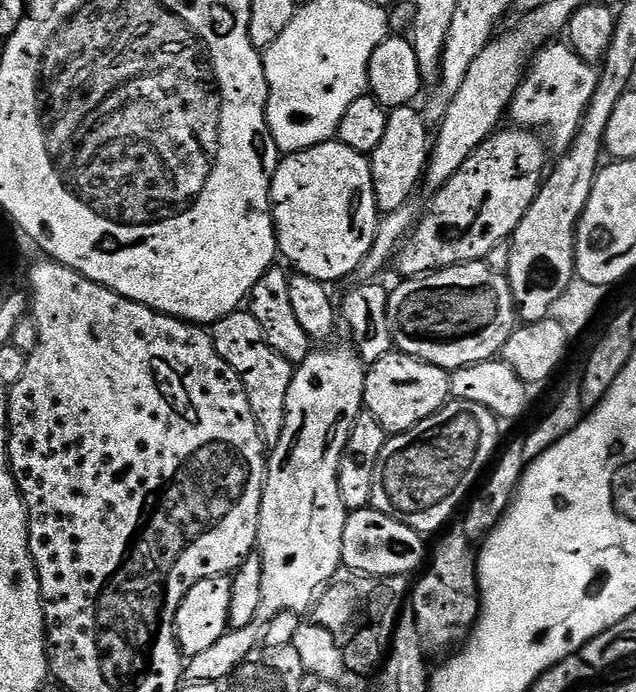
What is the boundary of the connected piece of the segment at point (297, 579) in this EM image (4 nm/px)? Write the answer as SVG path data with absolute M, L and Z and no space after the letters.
M324 346L321 350L314 350L309 354L309 356L303 360L301 364L293 371L292 381L290 382L290 394L286 394L286 418L284 419L284 425L282 426L282 438L278 438L278 442L271 449L270 455L266 460L266 475L264 477L264 493L262 494L262 506L260 507L260 529L258 530L258 551L260 553L260 557L262 558L262 606L258 606L258 614L256 615L256 620L260 622L267 622L269 620L273 620L275 616L278 614L282 614L283 612L294 612L297 614L307 613L308 609L312 607L313 604L316 603L318 597L323 593L324 589L329 587L333 583L334 577L332 575L335 574L336 571L341 571L342 568L342 530L346 530L346 518L349 514L349 509L344 507L344 503L342 502L342 494L338 490L338 466L342 462L342 450L346 450L346 442L350 438L350 434L352 433L352 427L355 426L356 420L360 417L360 413L364 408L364 374L366 371L365 365L362 363L359 356L356 355L355 351L351 347L345 346L345 348L328 348L332 346Z

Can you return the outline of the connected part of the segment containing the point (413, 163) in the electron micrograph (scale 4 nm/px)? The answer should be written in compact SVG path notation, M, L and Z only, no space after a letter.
M416 106L394 108L389 111L386 122L386 134L382 142L370 154L370 174L374 182L374 198L376 210L381 214L401 210L410 204L411 196L416 187L421 187L424 173L428 171L428 157L430 155L429 121L425 113Z

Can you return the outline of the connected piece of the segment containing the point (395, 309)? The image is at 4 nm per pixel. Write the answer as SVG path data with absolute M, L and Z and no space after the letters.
M486 262L439 268L427 276L404 278L388 297L388 321L393 345L419 360L439 368L455 370L497 359L518 327L518 309L510 282L503 272L495 272Z

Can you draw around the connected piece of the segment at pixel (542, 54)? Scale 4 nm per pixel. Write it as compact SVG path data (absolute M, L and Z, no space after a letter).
M564 42L549 43L536 53L524 73L524 81L514 94L510 109L511 123L542 134L551 151L562 154L574 142L574 134L578 134L578 126L599 82L597 69L586 63L571 46Z

